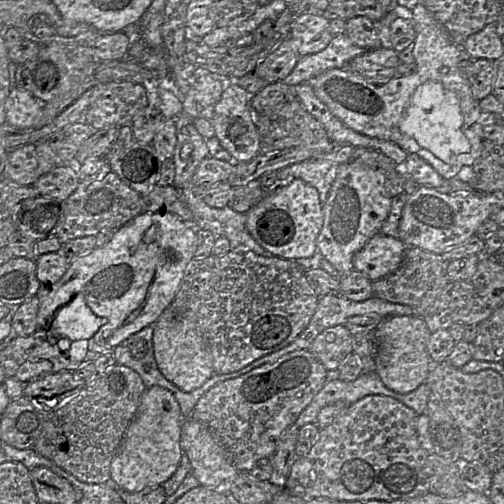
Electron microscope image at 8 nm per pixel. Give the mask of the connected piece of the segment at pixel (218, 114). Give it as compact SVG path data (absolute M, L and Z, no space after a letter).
M235 83L228 84L222 93L221 99L215 105L214 116L211 119L215 136L233 157L234 163L249 162L261 153L260 137L255 124L255 113L250 105L251 96L239 85Z

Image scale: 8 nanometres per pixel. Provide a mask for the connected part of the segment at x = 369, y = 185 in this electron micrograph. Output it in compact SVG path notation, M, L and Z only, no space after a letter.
M343 163L323 205L324 225L317 238L318 251L342 274L354 269L353 257L376 234L391 209L386 176L361 164Z

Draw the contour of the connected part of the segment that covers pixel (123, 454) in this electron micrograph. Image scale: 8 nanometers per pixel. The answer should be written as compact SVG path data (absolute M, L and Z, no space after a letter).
M160 386L146 390L111 464L111 478L118 488L139 492L146 487L160 486L172 477L183 455L181 433L184 421L180 405L169 390Z

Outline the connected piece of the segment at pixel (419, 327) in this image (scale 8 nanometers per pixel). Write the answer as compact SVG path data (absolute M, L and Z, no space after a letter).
M407 315L386 318L374 333L377 346L375 371L388 389L408 394L426 382L434 363L428 352L432 333L422 317Z

